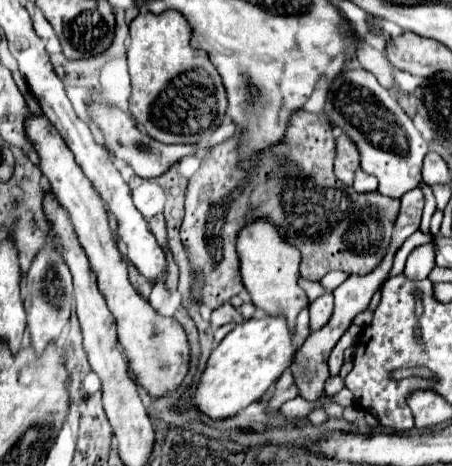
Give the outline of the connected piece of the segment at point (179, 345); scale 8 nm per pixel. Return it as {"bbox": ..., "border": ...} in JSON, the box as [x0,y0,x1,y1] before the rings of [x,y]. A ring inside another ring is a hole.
{"bbox":[27,114,189,396],"border":[[[33,114],[27,120],[27,136],[37,150],[39,168],[43,176],[49,180],[51,192],[59,200],[59,204],[71,214],[77,238],[87,252],[91,268],[99,278],[99,290],[103,292],[111,314],[117,320],[117,334],[121,348],[129,360],[129,368],[137,374],[141,388],[151,396],[163,396],[165,392],[173,392],[177,384],[187,374],[189,364],[189,346],[183,328],[177,324],[175,318],[159,316],[149,302],[145,302],[135,288],[129,284],[127,278],[127,264],[121,260],[121,254],[113,242],[113,232],[109,226],[109,216],[103,206],[99,192],[83,170],[77,166],[71,150],[55,130],[55,126],[45,118]]]}

